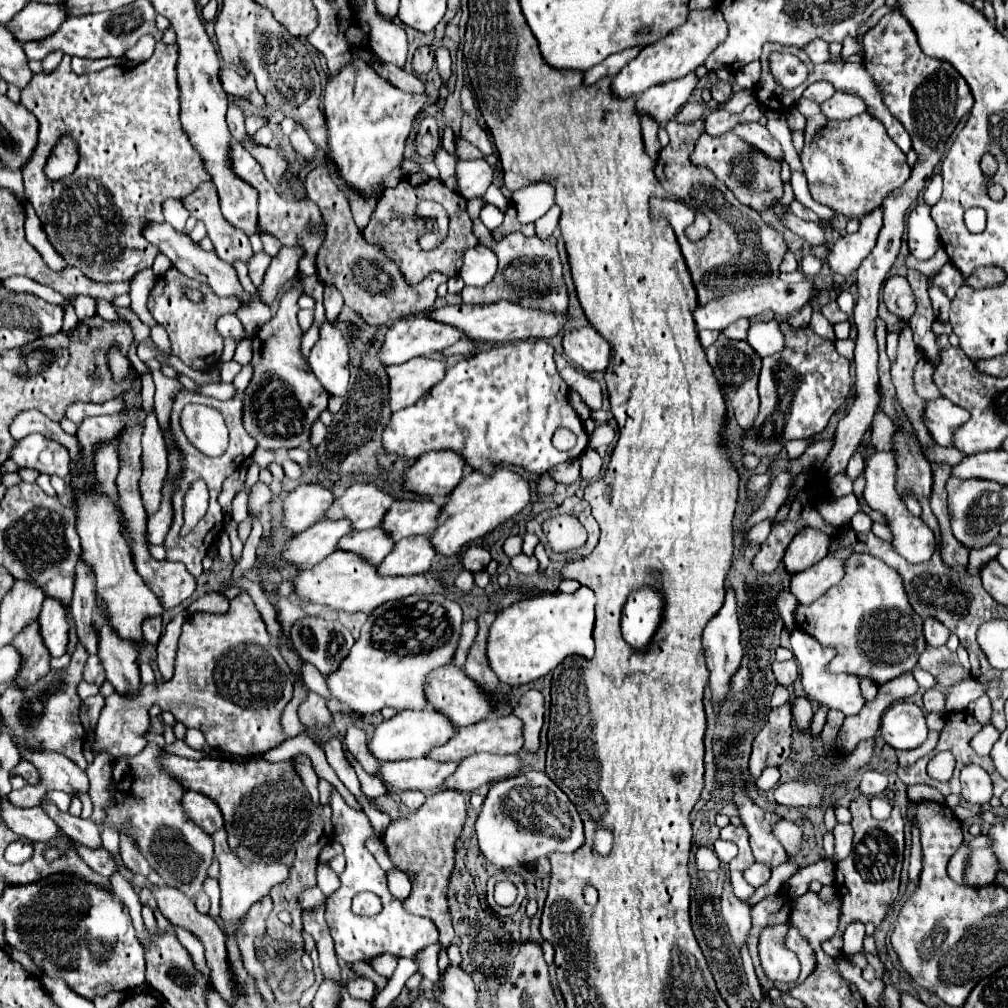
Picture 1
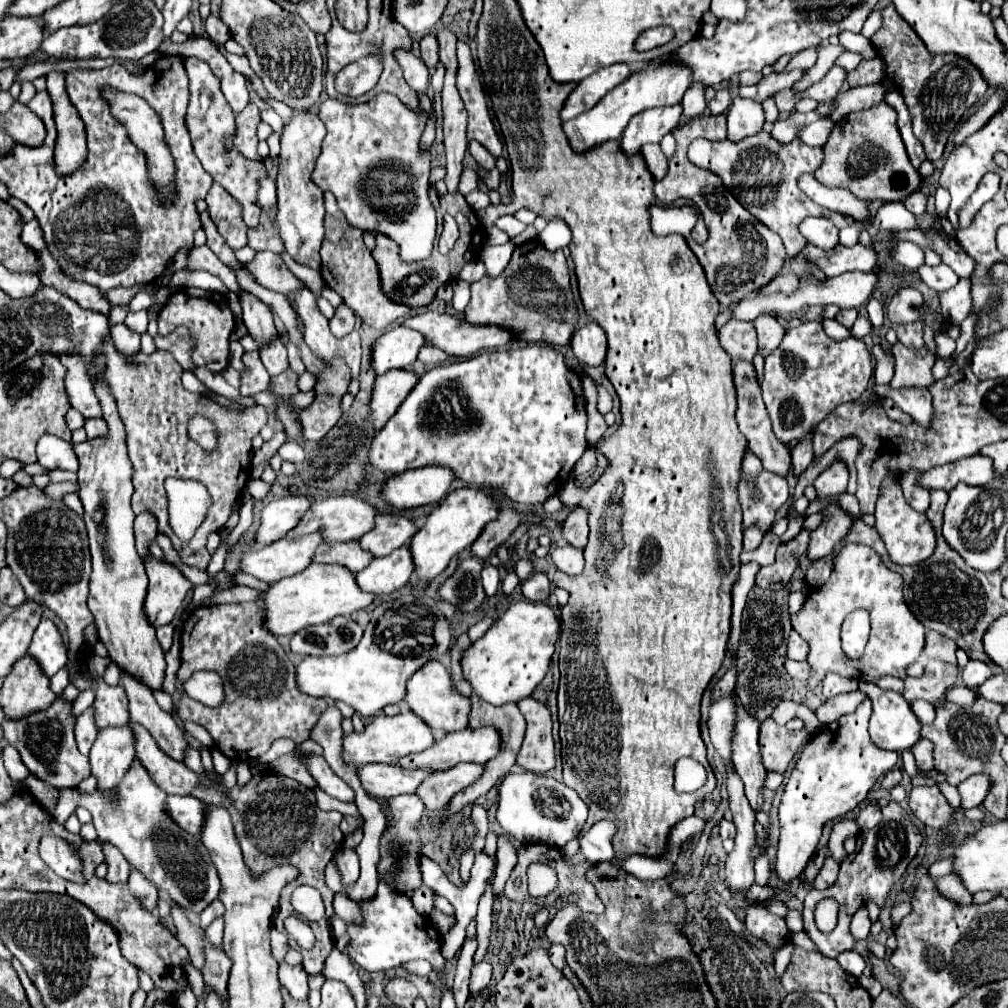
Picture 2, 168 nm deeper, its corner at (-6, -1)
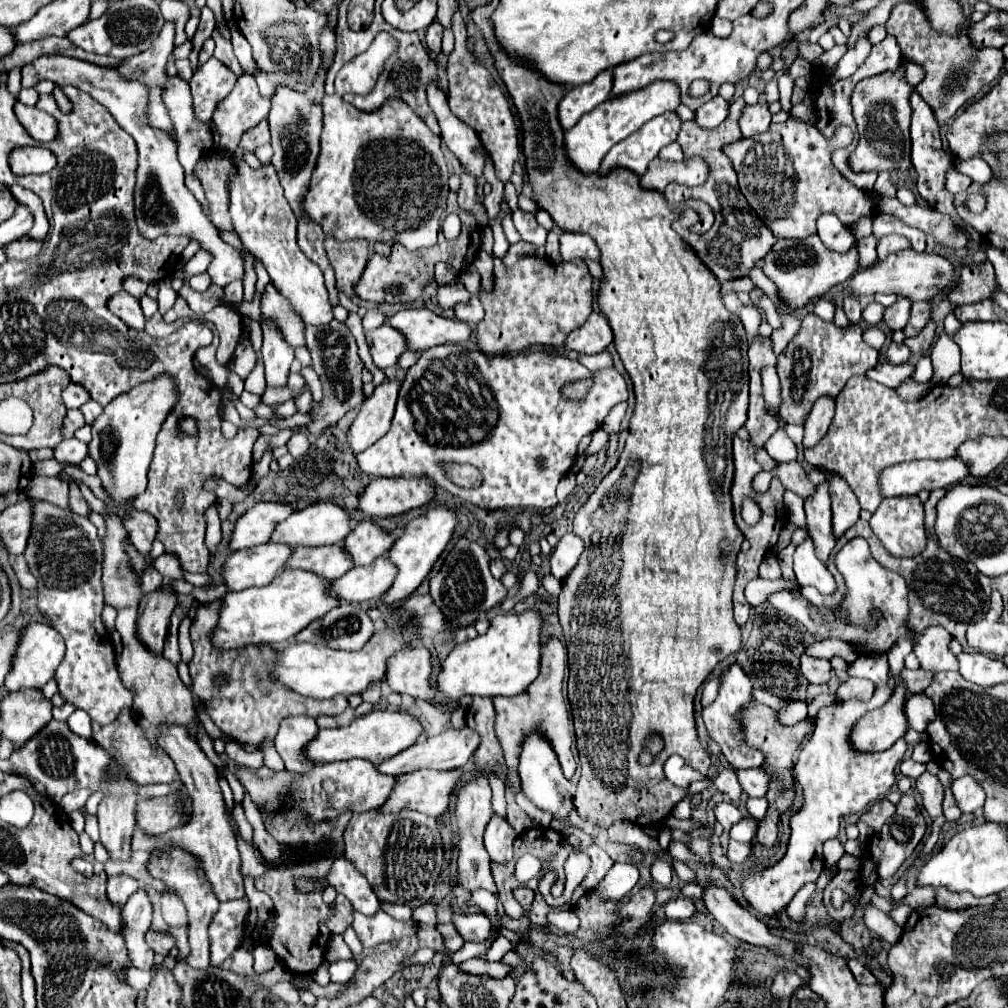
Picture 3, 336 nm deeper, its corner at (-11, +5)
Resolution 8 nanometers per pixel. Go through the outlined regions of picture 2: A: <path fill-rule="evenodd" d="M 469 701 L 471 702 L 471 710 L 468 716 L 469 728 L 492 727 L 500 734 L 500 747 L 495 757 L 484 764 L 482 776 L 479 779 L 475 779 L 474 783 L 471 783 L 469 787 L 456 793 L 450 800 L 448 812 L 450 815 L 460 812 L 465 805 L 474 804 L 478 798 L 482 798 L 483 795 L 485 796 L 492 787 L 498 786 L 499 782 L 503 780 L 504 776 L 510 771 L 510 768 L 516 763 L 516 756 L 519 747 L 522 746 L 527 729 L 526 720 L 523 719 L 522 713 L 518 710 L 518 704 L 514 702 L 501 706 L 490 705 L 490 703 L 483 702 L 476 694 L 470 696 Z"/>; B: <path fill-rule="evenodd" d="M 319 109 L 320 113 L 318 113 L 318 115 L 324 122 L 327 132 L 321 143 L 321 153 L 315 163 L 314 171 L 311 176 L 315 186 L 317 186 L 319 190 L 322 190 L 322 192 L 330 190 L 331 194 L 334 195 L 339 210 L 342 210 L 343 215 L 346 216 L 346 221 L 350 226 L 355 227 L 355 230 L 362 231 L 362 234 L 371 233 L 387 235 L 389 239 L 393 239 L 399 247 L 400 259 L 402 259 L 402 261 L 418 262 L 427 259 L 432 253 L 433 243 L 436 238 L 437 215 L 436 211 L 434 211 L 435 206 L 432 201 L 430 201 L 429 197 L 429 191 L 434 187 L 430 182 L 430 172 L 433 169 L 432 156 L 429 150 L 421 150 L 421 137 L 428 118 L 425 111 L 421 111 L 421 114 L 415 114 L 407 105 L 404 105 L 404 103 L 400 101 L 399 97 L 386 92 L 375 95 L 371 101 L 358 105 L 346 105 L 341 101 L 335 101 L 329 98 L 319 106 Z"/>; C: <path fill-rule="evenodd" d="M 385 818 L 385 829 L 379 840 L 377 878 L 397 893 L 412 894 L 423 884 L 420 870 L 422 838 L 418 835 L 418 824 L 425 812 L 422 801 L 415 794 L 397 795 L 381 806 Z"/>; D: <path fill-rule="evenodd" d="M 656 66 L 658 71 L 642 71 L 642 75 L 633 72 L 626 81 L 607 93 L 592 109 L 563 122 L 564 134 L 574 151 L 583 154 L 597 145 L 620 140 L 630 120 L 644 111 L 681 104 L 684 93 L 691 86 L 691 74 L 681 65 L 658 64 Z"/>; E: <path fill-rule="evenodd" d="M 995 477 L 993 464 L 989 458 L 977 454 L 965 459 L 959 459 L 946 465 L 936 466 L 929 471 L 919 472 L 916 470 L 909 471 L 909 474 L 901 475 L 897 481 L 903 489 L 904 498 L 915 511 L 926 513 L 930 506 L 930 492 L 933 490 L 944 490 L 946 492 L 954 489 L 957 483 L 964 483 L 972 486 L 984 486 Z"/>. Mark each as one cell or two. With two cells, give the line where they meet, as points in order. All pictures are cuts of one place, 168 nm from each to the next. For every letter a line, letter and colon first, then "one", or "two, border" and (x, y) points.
A: one
B: one
C: one
D: one
E: two, border (920, 472), (915, 482), (929, 492)

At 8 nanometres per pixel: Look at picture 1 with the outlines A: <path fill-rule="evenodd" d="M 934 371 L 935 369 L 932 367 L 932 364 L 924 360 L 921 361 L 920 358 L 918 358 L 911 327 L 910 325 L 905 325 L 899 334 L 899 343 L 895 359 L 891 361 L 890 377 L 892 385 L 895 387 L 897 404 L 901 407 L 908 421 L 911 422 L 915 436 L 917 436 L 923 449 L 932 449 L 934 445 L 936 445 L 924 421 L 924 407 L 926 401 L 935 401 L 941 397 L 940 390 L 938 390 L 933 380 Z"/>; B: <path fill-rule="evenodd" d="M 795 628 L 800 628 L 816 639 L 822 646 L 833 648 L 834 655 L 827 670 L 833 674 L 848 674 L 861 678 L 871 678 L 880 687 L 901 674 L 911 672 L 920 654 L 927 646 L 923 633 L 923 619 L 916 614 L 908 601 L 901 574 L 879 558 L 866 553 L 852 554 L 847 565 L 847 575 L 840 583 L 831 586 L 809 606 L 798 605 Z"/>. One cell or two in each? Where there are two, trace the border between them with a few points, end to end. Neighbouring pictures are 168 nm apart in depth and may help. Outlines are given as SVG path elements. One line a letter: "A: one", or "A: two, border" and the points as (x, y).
A: two, border (920, 361), (914, 368), (912, 378), (915, 391), (925, 401)
B: one

